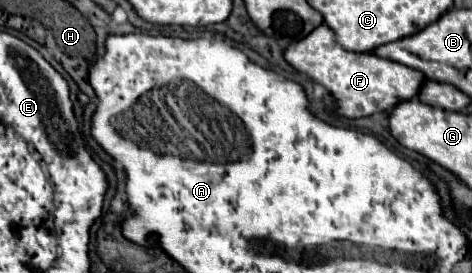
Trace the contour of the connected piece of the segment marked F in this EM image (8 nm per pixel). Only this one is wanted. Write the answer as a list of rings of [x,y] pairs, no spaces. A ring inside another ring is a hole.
[[[321,24],[307,38],[293,42],[285,50],[285,58],[299,72],[323,84],[339,102],[339,114],[345,118],[365,118],[377,112],[389,112],[403,100],[417,96],[417,88],[425,84],[425,76],[419,70],[401,66],[387,58],[379,58],[369,52],[349,52],[335,40],[335,32]]]

